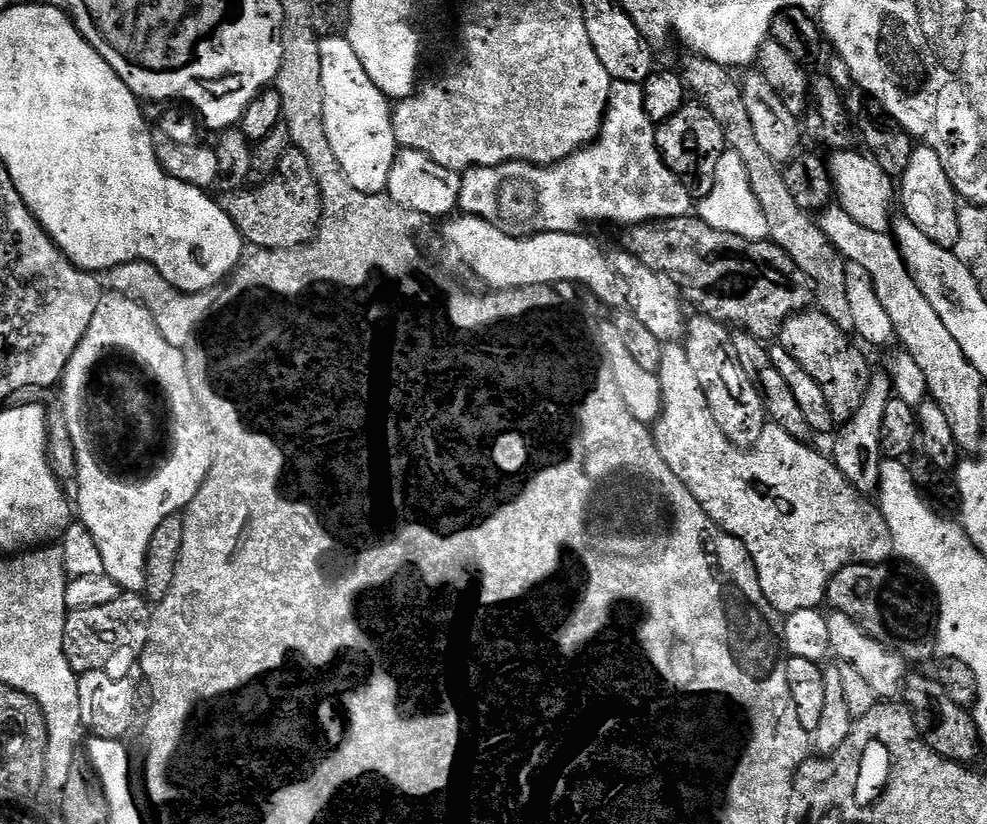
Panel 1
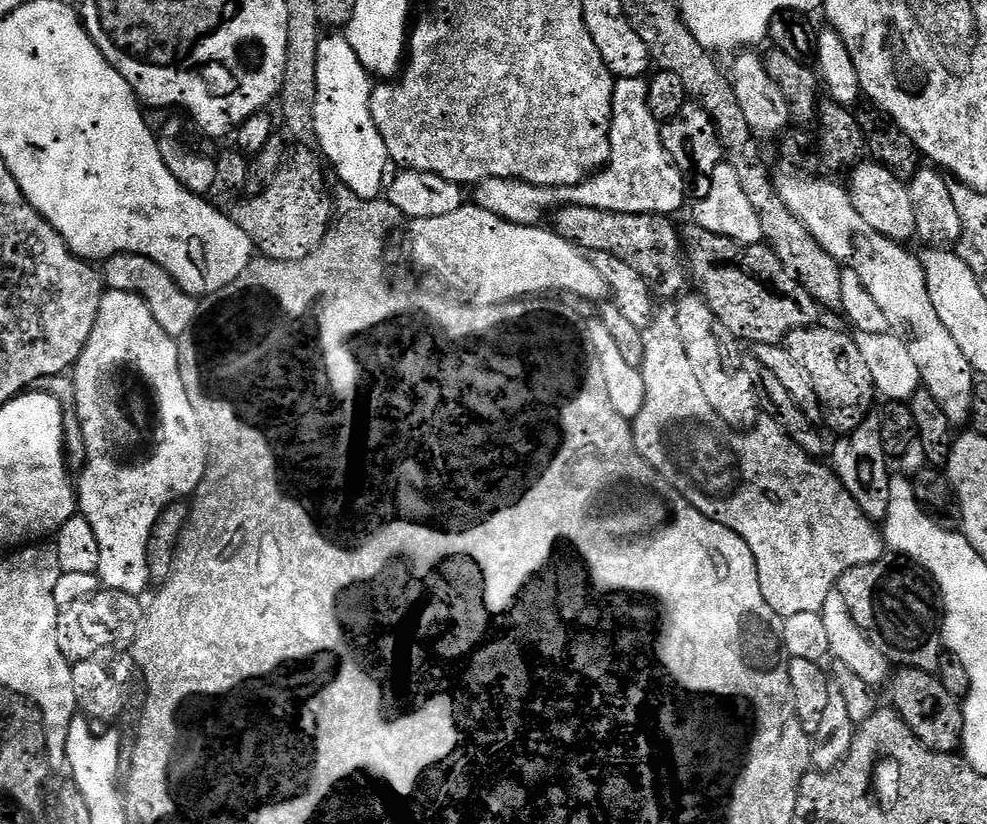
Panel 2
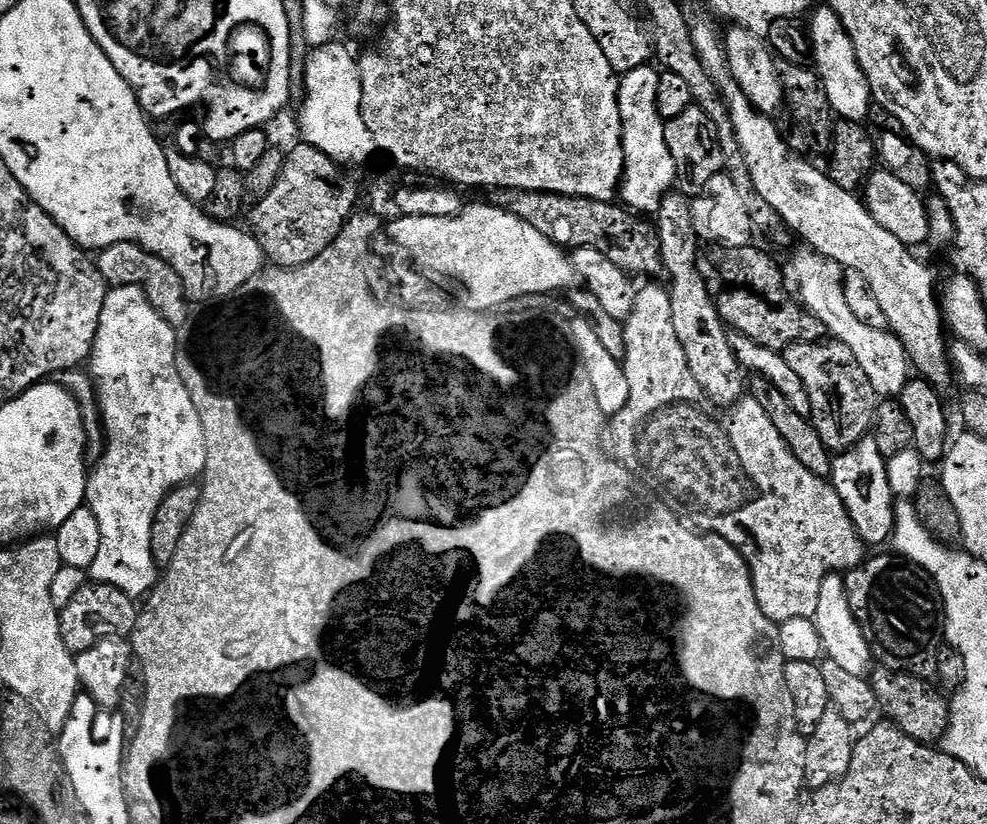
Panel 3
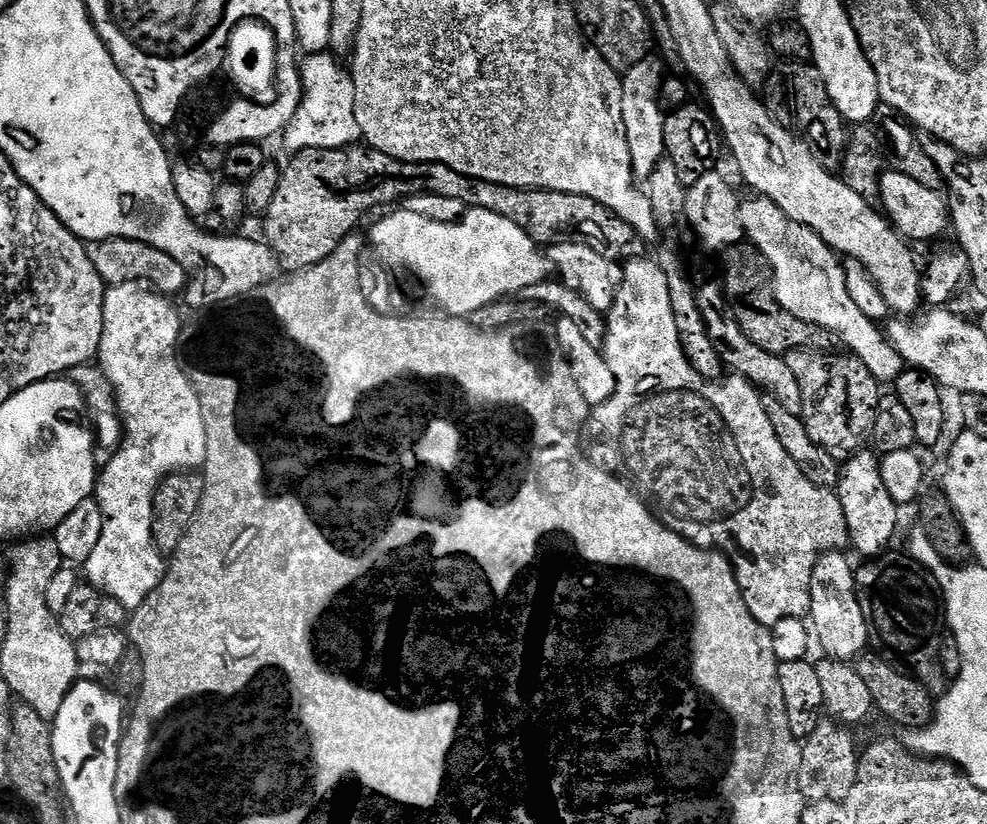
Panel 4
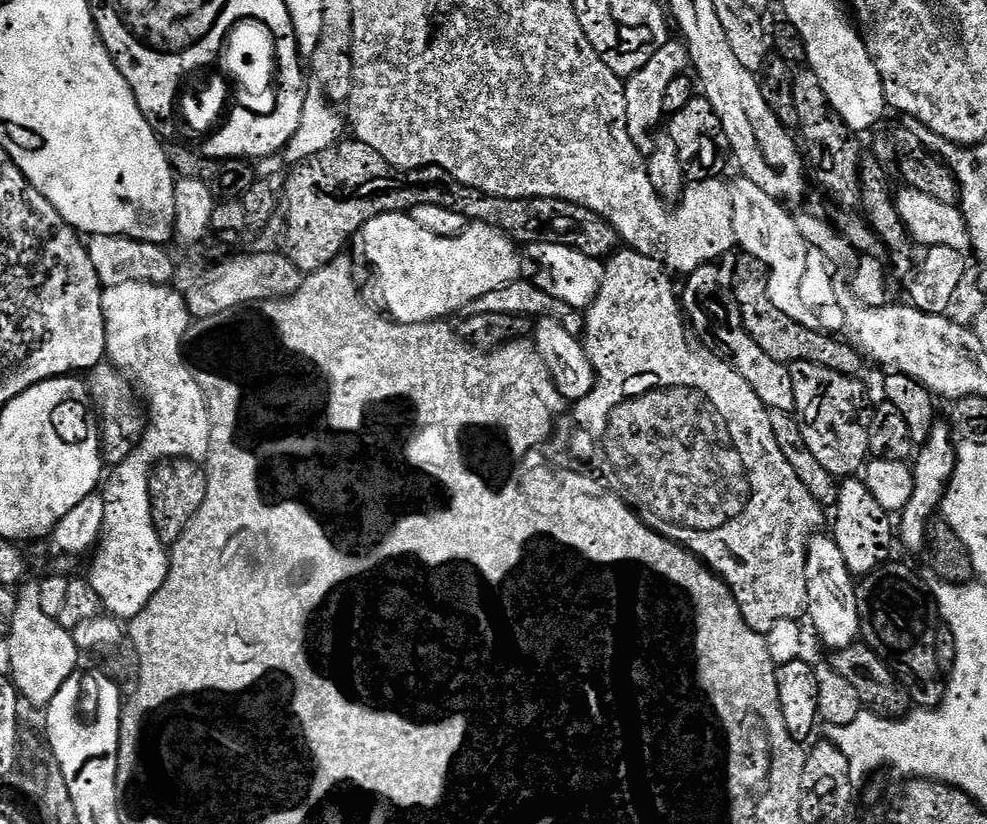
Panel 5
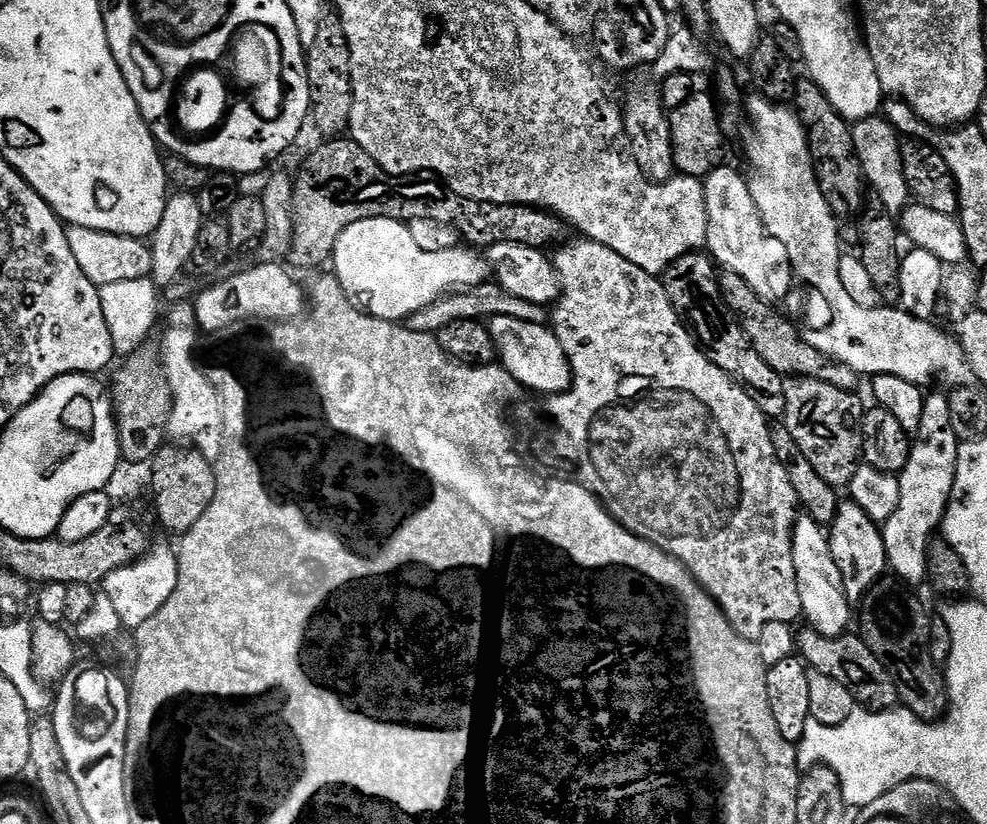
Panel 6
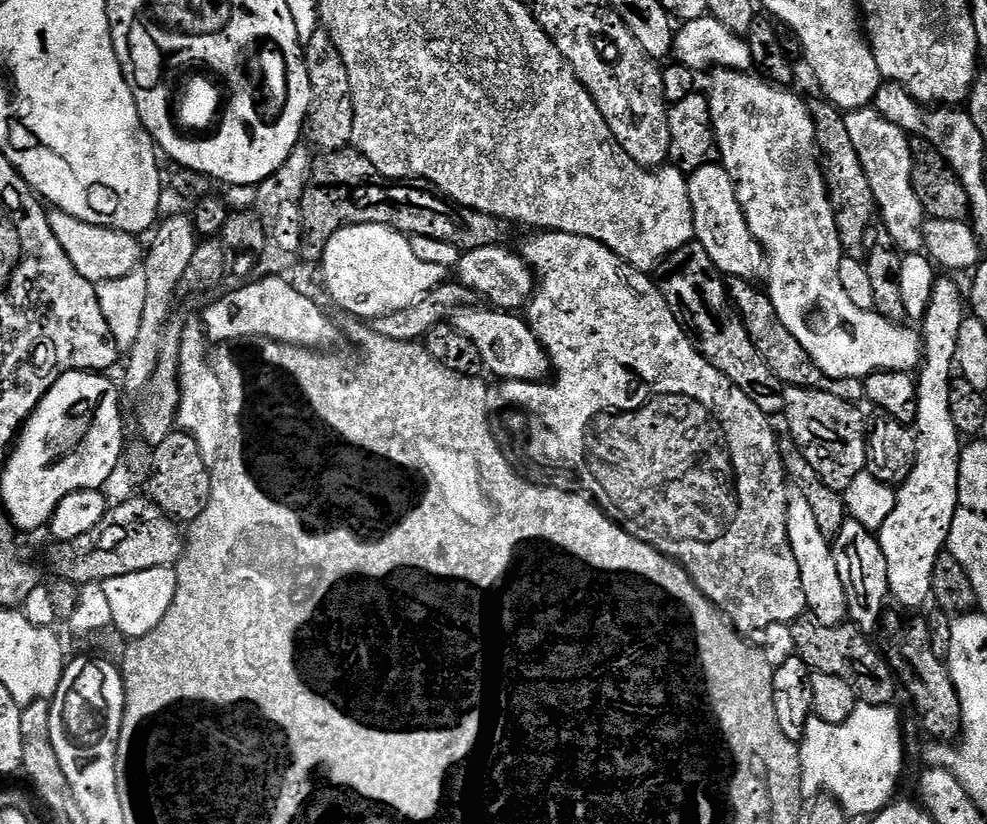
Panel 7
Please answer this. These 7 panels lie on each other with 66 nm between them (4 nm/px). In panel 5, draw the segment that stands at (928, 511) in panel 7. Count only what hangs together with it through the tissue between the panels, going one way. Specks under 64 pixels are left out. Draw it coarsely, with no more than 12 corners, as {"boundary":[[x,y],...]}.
{"boundary":[[938,422],[911,465],[913,494],[898,513],[898,540],[925,547],[944,501],[957,445]]}

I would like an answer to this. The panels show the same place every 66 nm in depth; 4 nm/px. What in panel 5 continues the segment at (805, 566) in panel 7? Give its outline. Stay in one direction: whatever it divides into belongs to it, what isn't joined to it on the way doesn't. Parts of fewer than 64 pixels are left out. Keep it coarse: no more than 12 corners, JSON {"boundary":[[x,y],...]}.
{"boundary":[[831,535],[808,542],[807,619],[826,647],[861,639],[854,577]]}

